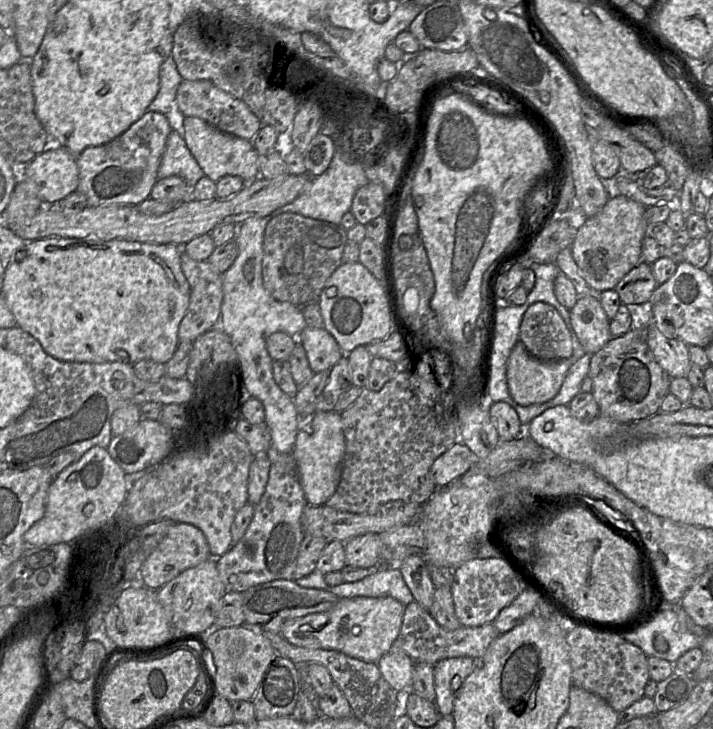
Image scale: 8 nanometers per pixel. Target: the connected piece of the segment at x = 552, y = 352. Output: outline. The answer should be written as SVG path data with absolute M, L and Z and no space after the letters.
M535 302L525 311L519 340L529 354L541 361L571 359L573 354L571 336L563 318L545 302Z

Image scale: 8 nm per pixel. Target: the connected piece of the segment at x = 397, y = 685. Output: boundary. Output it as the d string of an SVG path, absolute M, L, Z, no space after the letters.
M389 651L376 664L395 692L404 695L411 690L414 662L406 653Z

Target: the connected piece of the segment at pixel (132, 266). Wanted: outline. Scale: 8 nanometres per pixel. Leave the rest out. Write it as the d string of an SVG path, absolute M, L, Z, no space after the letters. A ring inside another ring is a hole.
M49 237L28 241L24 249L27 256L20 262L12 261L5 266L1 297L13 314L17 326L31 334L52 357L68 362L136 362L149 359L166 364L179 344L178 329L190 303L190 285L181 268L182 246L157 244L125 239L85 240L77 238Z

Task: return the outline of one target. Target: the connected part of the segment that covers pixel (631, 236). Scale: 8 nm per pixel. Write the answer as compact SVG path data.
M611 189L610 198L597 214L577 220L575 237L570 246L572 256L581 276L594 293L614 289L641 262L642 241L649 235L649 224L645 219L646 208Z

